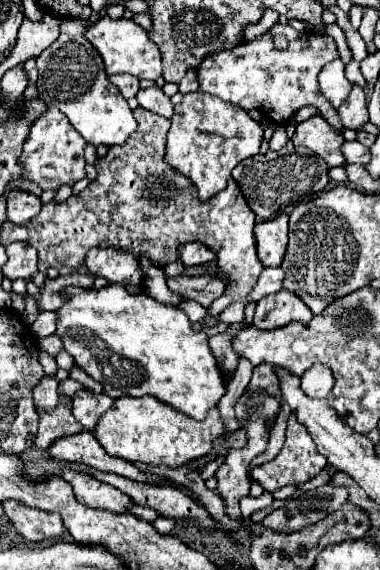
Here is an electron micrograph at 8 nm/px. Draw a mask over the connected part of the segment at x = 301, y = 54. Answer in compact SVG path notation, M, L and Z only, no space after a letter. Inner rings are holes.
M274 25L266 35L256 37L254 41L246 41L232 51L220 51L214 55L208 55L202 65L198 67L198 83L204 93L216 95L224 101L232 101L246 111L258 109L262 115L272 115L274 113L274 123L286 125L292 115L304 107L304 105L314 105L334 125L338 131L342 131L342 123L338 119L336 109L322 97L318 95L318 73L320 69L338 59L338 49L336 43L330 35L316 33L314 29L306 31L296 31L290 25ZM272 35L284 35L290 41L290 47L286 51L274 49Z

